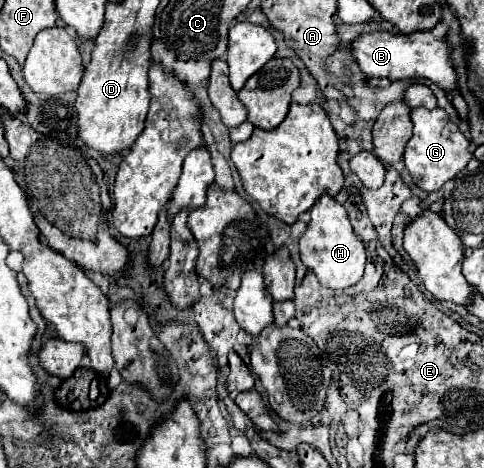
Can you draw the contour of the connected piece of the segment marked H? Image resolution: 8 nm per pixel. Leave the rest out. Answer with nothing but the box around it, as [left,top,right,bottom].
[299,195,365,289]

